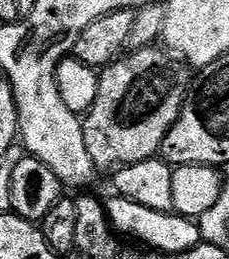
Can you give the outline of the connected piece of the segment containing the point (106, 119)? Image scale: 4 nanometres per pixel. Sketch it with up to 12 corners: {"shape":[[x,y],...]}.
{"shape":[[168,52],[100,70],[94,170],[152,161],[187,100]]}

